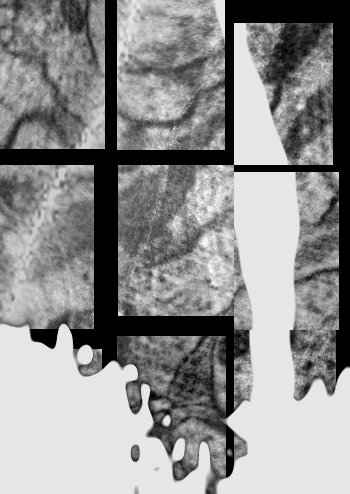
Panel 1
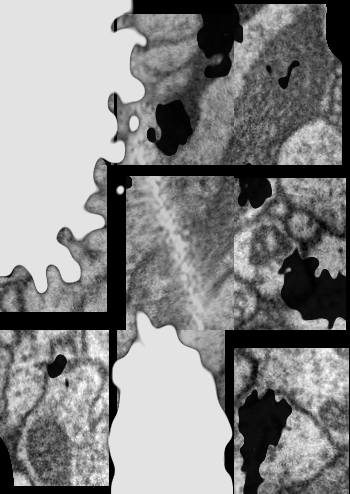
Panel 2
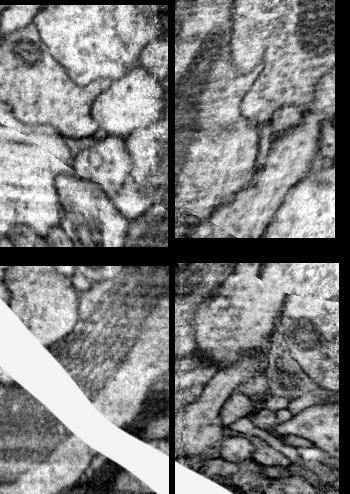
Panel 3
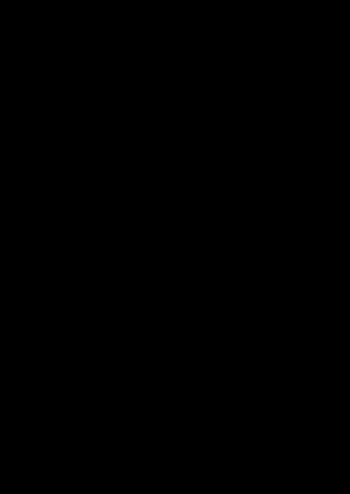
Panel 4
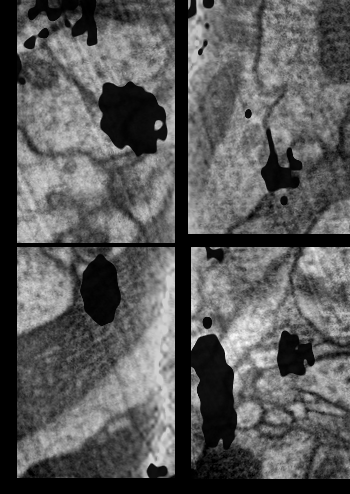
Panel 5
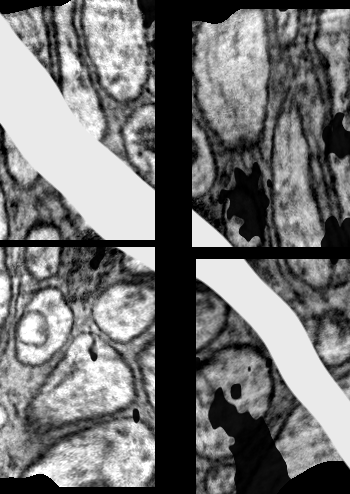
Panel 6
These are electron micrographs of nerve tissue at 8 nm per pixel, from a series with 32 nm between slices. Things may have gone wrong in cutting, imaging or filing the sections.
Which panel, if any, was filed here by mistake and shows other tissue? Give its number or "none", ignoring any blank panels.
6

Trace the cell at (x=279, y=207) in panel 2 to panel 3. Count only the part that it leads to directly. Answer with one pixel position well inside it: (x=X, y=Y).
(x=81, y=284)

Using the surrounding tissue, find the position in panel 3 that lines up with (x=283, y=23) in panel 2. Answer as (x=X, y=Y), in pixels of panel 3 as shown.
(x=30, y=475)

